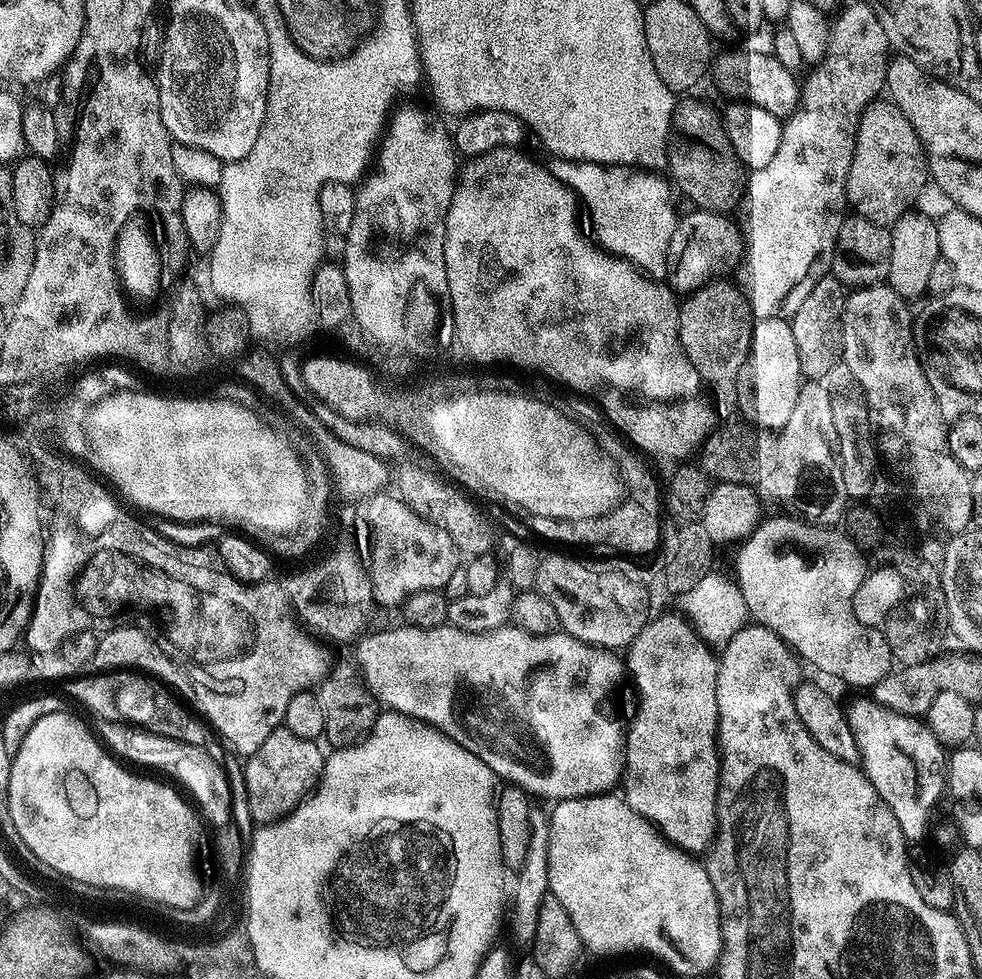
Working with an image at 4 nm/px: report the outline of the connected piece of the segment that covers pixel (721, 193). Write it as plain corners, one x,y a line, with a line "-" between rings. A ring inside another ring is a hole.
692,94
677,99
671,113
670,135
666,147
667,175
678,192
680,187
681,194
696,203
693,205
697,209
727,213
728,208
737,207
738,197
742,192
742,165
734,146
730,146
730,138
719,111
715,112
704,100
695,100

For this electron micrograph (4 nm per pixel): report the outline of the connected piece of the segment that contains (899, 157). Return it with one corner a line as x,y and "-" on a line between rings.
877,98
866,106
860,119
854,154
844,183
846,204
855,215
866,218
875,224
891,226
903,212
909,211
916,200
916,195
929,183
928,157
924,155
924,145
920,143
910,118
898,110
898,106
887,98

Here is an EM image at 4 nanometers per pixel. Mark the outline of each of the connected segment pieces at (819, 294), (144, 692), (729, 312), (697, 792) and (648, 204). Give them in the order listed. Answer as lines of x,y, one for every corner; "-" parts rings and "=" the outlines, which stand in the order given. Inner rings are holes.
823,276
806,294
806,302
798,306
798,310
790,318
794,330
794,342
798,346
798,362
801,373
808,378
827,377
828,371
841,363
844,346
844,301
846,299
845,285
835,276
=
117,670
91,675
81,675
71,681
71,684
73,683
72,696
82,707
89,708
94,715
100,716
101,721
116,720
119,724
131,724
138,728
144,728
147,732
177,740
178,743
193,750
201,748
207,759
223,767
224,777
227,778
230,786
232,821
238,826
240,837
246,842
251,841
254,835
254,825
250,814
250,798
246,790
244,764
236,758
228,760
230,752
222,743
221,737
197,713
196,717
190,709
183,708
175,700
177,697
161,681
145,673
135,670
=
724,278
713,279
695,292
687,293
680,304
682,350
686,350
686,358
694,362
694,370
698,370
704,382
735,381
748,357
754,317
743,291
732,284
727,284
=
662,616
658,620
656,620
656,618
649,619
647,626
645,626
645,628
643,628
643,630
638,634
638,638
634,638
634,642
627,649
626,652
627,671
630,673
630,678
632,676
633,680
636,682
637,690
640,691
640,710
636,714
636,720
632,724
632,730
630,728
626,734
626,749
624,751
624,774
622,777
622,795
625,802
628,803
628,805
630,805
635,810
635,812
637,812
638,814
642,814
642,818
646,818
651,824
656,825
660,835
663,836
664,839
670,841
671,844
676,845
676,847
684,849
684,851
689,854
707,853
710,845
716,838
716,790
719,784
720,777
718,741
716,738
716,723
718,722
718,718
720,717
720,715
718,714
718,702
716,701
716,666
718,660
715,655
711,656
709,652
712,653
705,645
702,645
700,638
698,638
695,633
691,632
691,629
688,627
687,621
680,616
679,618
676,616
=
559,158
553,159
550,167
583,203
584,200
588,203
588,216
601,247
631,261
653,278
667,277
670,238
674,238
678,211
672,205
673,189
663,175
631,164
595,164

